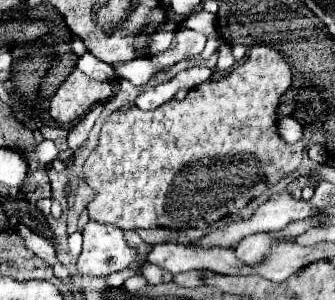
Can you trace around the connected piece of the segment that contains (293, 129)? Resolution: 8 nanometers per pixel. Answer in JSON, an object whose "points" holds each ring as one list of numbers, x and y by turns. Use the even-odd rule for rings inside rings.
{"points":[[282,117,278,129,286,141,298,141,298,137,302,137,302,125,294,117]]}

